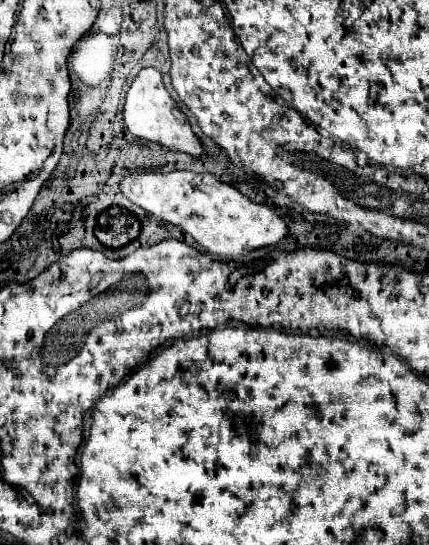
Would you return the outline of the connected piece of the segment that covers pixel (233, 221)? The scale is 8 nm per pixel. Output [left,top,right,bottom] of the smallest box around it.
[121,171,287,257]

